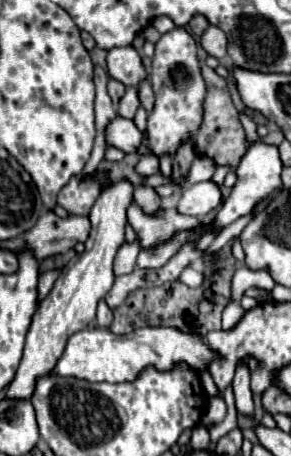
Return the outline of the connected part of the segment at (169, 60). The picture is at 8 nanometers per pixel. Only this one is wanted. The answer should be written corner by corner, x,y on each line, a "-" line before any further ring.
175,26
171,32
165,32
159,38
159,42
155,44
155,56
149,80
153,82
153,92
155,92
155,108
149,114
147,122
149,146
155,152
155,156
161,156
165,152
173,156
179,144
183,140
193,138
193,134
199,130
203,118
203,98
205,98
205,82
197,60
197,44
185,28

